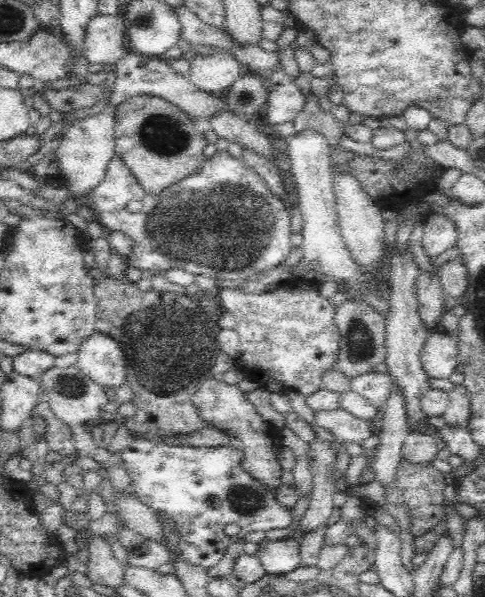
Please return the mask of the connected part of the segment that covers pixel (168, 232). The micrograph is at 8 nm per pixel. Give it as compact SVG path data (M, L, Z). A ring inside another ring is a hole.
M226 151L218 152L212 157L206 158L201 167L201 170L197 174L187 176L178 182L177 184L172 184L171 187L166 188L159 195L145 195L137 184L137 181L134 179L134 176L131 174L131 171L128 168L125 168L124 164L120 163L120 160L113 158L109 163L107 168L107 174L102 184L97 185L90 197L90 204L94 204L96 209L94 214L96 215L95 219L102 224L103 228L107 232L121 231L125 232L127 236L133 239L133 254L127 256L126 260L128 266L134 266L135 269L139 270L148 270L151 272L165 273L171 268L181 268L186 270L191 274L204 274L214 279L225 279L225 280L247 280L254 278L257 275L261 275L262 272L272 270L279 264L286 262L289 251L292 247L291 243L291 227L290 227L290 212L289 209L284 205L284 202L277 198L265 185L264 181L259 177L259 175L253 171L253 169L247 167L243 163L242 158L233 158Z

